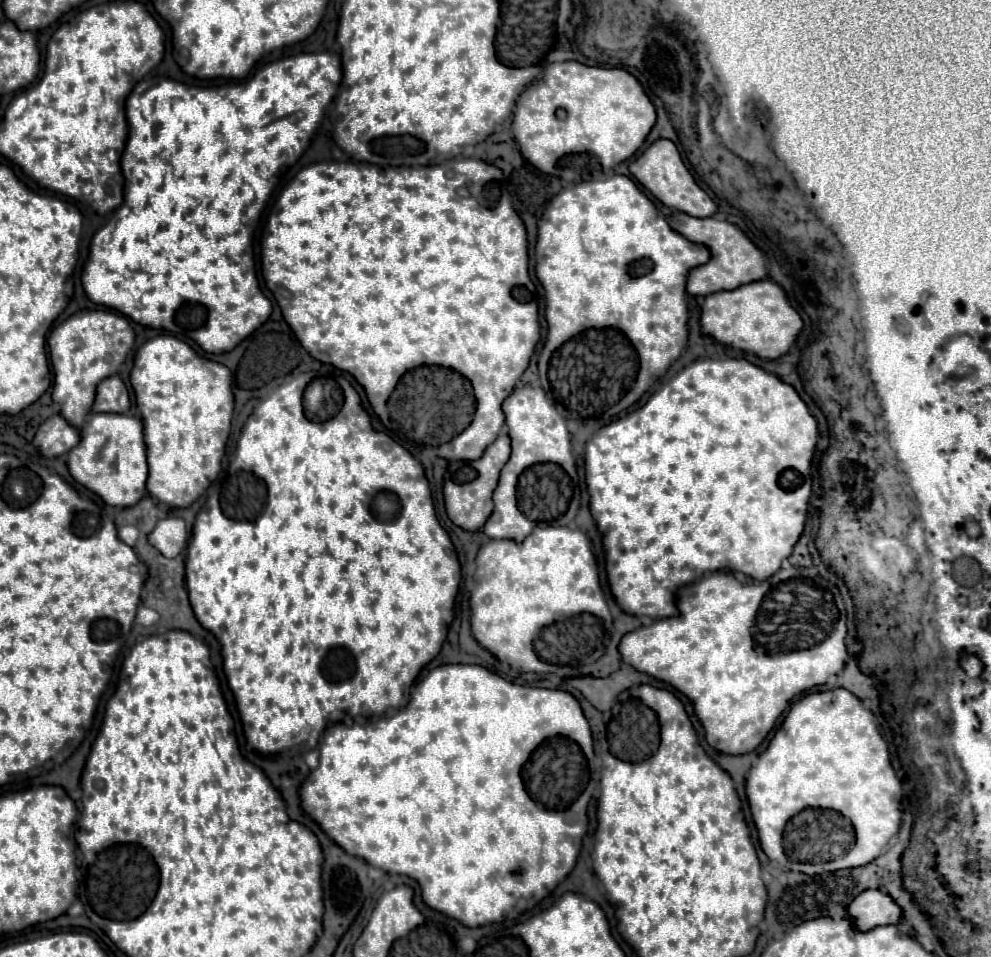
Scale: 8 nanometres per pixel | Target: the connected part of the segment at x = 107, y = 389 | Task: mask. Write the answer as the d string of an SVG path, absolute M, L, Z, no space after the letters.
M119 376L105 378L97 388L97 400L93 412L115 412L125 414L131 408L131 398L125 382Z

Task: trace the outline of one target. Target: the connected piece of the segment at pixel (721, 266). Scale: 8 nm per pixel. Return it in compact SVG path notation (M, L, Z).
M675 212L669 218L673 230L681 232L691 242L701 242L711 250L711 260L699 268L693 268L687 278L687 292L693 296L709 296L719 290L735 290L743 284L767 278L765 254L735 226L715 218L695 218L685 212Z

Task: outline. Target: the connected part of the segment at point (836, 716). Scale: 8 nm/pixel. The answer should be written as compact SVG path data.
M845 688L815 692L797 700L785 716L781 728L775 732L767 750L757 758L747 774L747 798L765 854L779 864L787 864L791 860L811 864L817 862L827 864L827 870L865 866L879 856L881 848L899 832L901 792L901 780L891 766L889 746L873 720L873 712L867 710L861 700Z

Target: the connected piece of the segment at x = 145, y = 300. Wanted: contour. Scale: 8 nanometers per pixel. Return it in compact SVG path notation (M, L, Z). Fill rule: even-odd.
M319 52L319 54L297 54L289 56L277 62L271 62L259 70L255 70L249 78L241 82L231 82L223 86L205 86L205 84L183 84L177 80L171 80L169 76L159 76L151 82L143 82L143 86L135 86L127 100L127 120L129 120L129 140L127 148L121 158L121 170L125 176L125 200L115 210L111 220L93 236L91 242L91 256L83 270L81 282L87 292L87 296L95 304L103 304L107 308L113 308L125 316L129 316L135 322L141 322L143 326L151 328L163 328L169 334L181 338L181 340L195 340L205 352L221 354L233 350L239 342L243 342L253 330L257 330L269 316L271 316L271 302L261 292L257 274L255 274L255 260L253 260L253 248L251 248L251 236L255 230L255 224L259 220L259 214L269 200L275 184L279 182L280 175L288 167L292 167L303 150L307 148L313 132L317 130L317 124L323 118L323 112L327 104L333 100L335 90L341 82L341 60L339 56L331 52Z

